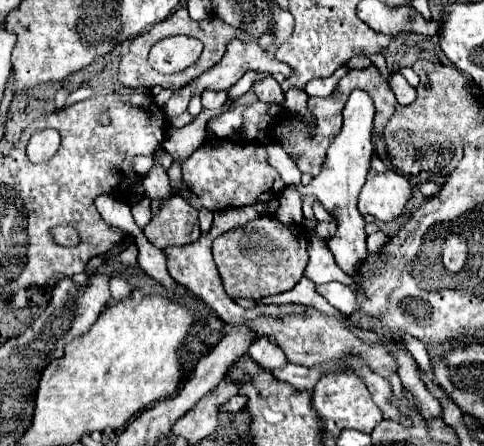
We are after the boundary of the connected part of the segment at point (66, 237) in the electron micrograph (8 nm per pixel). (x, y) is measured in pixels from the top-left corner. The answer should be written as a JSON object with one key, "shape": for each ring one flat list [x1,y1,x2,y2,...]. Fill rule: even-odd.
{"shape":[[72,226,52,228,52,238,60,246,78,246,78,230,72,228]]}

